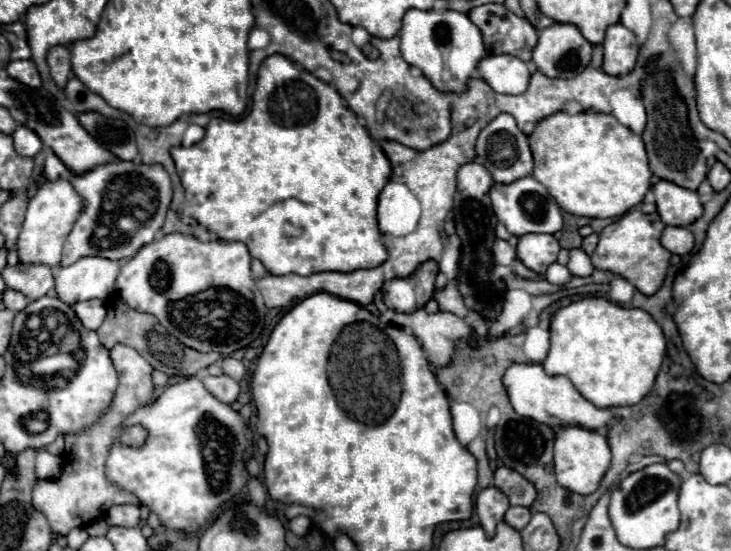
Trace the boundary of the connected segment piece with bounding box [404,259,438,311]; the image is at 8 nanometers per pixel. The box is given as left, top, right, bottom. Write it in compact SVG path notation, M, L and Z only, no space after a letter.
M430 259L424 261L408 279L404 279L412 287L412 297L414 297L414 305L410 307L410 311L424 307L432 299L436 273L438 273L438 263Z

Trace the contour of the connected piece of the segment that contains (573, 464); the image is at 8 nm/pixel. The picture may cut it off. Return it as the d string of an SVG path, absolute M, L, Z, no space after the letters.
M560 427L556 431L556 439L554 439L554 471L556 471L556 479L562 487L580 493L580 495L588 495L594 493L600 485L602 475L606 473L610 465L610 449L608 449L608 441L604 437L604 433L596 431L596 429L584 429L584 427Z

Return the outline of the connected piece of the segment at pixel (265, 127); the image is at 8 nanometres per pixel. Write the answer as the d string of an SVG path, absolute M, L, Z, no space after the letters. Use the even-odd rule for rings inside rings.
M270 55L268 59L262 61L260 71L258 71L258 79L256 79L256 89L254 89L254 95L252 95L252 111L248 115L244 115L242 119L212 117L210 123L206 125L206 135L200 143L196 143L192 147L174 147L170 151L170 155L176 163L176 171L182 179L184 191L186 191L184 215L188 213L200 225L204 225L208 231L214 231L218 235L218 239L224 239L224 241L254 241L254 243L246 245L250 255L260 259L272 275L288 275L288 273L312 275L312 273L320 273L320 271L372 269L376 265L382 265L388 257L388 251L382 243L382 233L380 233L378 221L376 221L376 201L378 201L378 195L384 187L384 177L386 177L386 183L388 183L388 177L392 173L392 167L390 167L390 161L388 161L386 153L380 149L378 143L374 143L370 139L366 127L362 127L358 123L354 111L342 103L342 97L338 95L338 91L334 87L316 79L304 67L300 67L296 63L290 63L284 55ZM284 83L290 83L290 111L268 111L270 93L278 85L284 85Z

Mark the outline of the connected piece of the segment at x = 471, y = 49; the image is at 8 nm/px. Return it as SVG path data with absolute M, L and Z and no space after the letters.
M410 9L404 15L400 29L400 51L408 65L422 69L422 73L432 81L438 91L464 91L466 81L476 69L476 61L486 57L486 47L478 27L468 19L468 15L458 11L418 11Z

